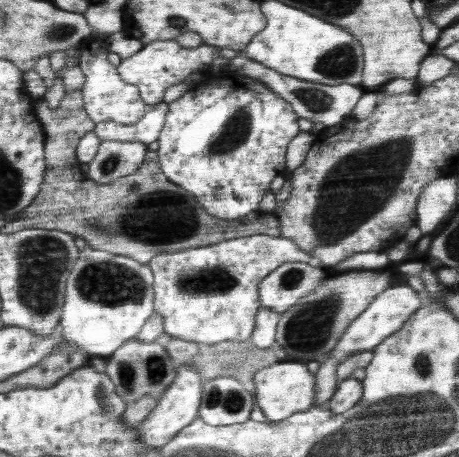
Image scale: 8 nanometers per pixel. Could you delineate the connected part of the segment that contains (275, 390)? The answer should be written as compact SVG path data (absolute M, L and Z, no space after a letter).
M283 360L258 370L253 377L255 402L265 413L269 422L287 417L315 406L315 375L301 361Z

